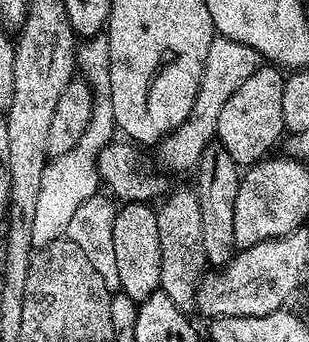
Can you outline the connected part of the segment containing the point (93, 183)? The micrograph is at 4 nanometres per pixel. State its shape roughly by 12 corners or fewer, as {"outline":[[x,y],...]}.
{"outline":[[89,39],[77,61],[92,106],[78,146],[44,165],[32,242],[61,239],[97,193],[101,150],[116,132],[108,42]]}

